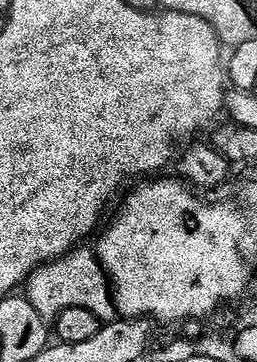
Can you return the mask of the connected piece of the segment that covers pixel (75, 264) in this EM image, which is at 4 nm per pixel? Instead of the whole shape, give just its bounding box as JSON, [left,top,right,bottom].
[25,247,117,323]

